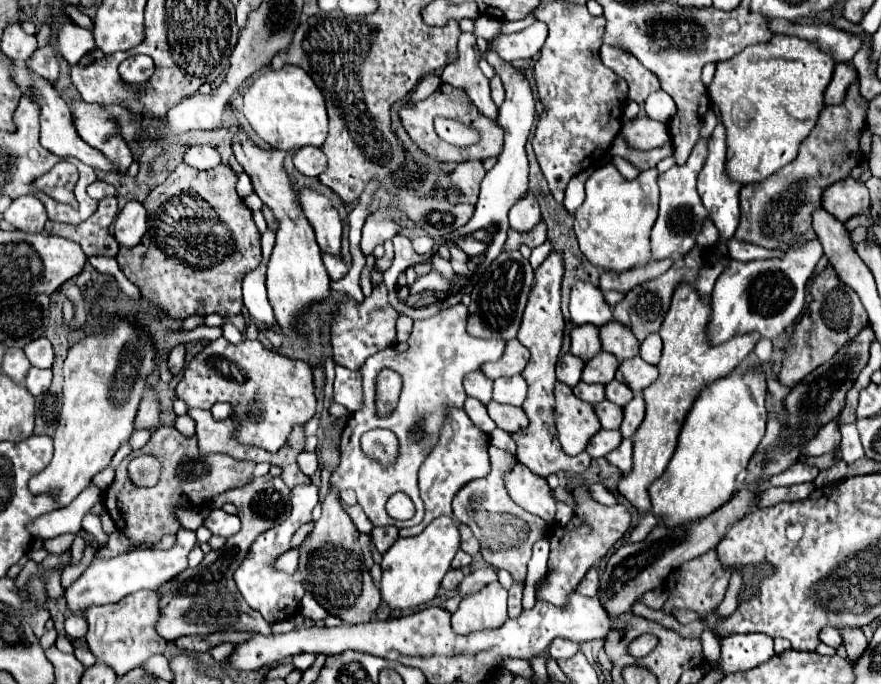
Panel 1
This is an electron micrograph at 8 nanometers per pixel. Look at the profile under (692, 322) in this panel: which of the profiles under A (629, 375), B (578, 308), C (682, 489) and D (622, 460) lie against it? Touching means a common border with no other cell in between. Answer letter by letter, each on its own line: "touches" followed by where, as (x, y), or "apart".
A: touches (654, 380)
B: apart
C: touches (681, 429)
D: touches (632, 456)

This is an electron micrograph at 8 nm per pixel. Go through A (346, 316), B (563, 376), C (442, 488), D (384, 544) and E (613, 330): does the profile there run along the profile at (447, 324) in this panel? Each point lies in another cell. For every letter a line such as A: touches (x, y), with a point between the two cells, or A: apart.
A: touches (375, 353)
B: apart
C: touches (421, 465)
D: touches (387, 524)
E: apart

